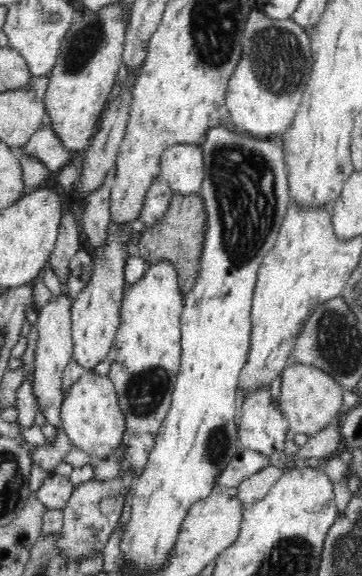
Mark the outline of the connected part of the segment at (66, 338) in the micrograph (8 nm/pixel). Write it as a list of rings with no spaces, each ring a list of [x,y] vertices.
[[[64,291],[61,295],[52,297],[38,311],[36,321],[38,339],[34,353],[33,396],[37,399],[38,408],[43,410],[47,422],[56,428],[62,428],[60,419],[60,408],[64,399],[62,375],[73,357],[74,350],[71,329],[72,299],[73,295]]]

